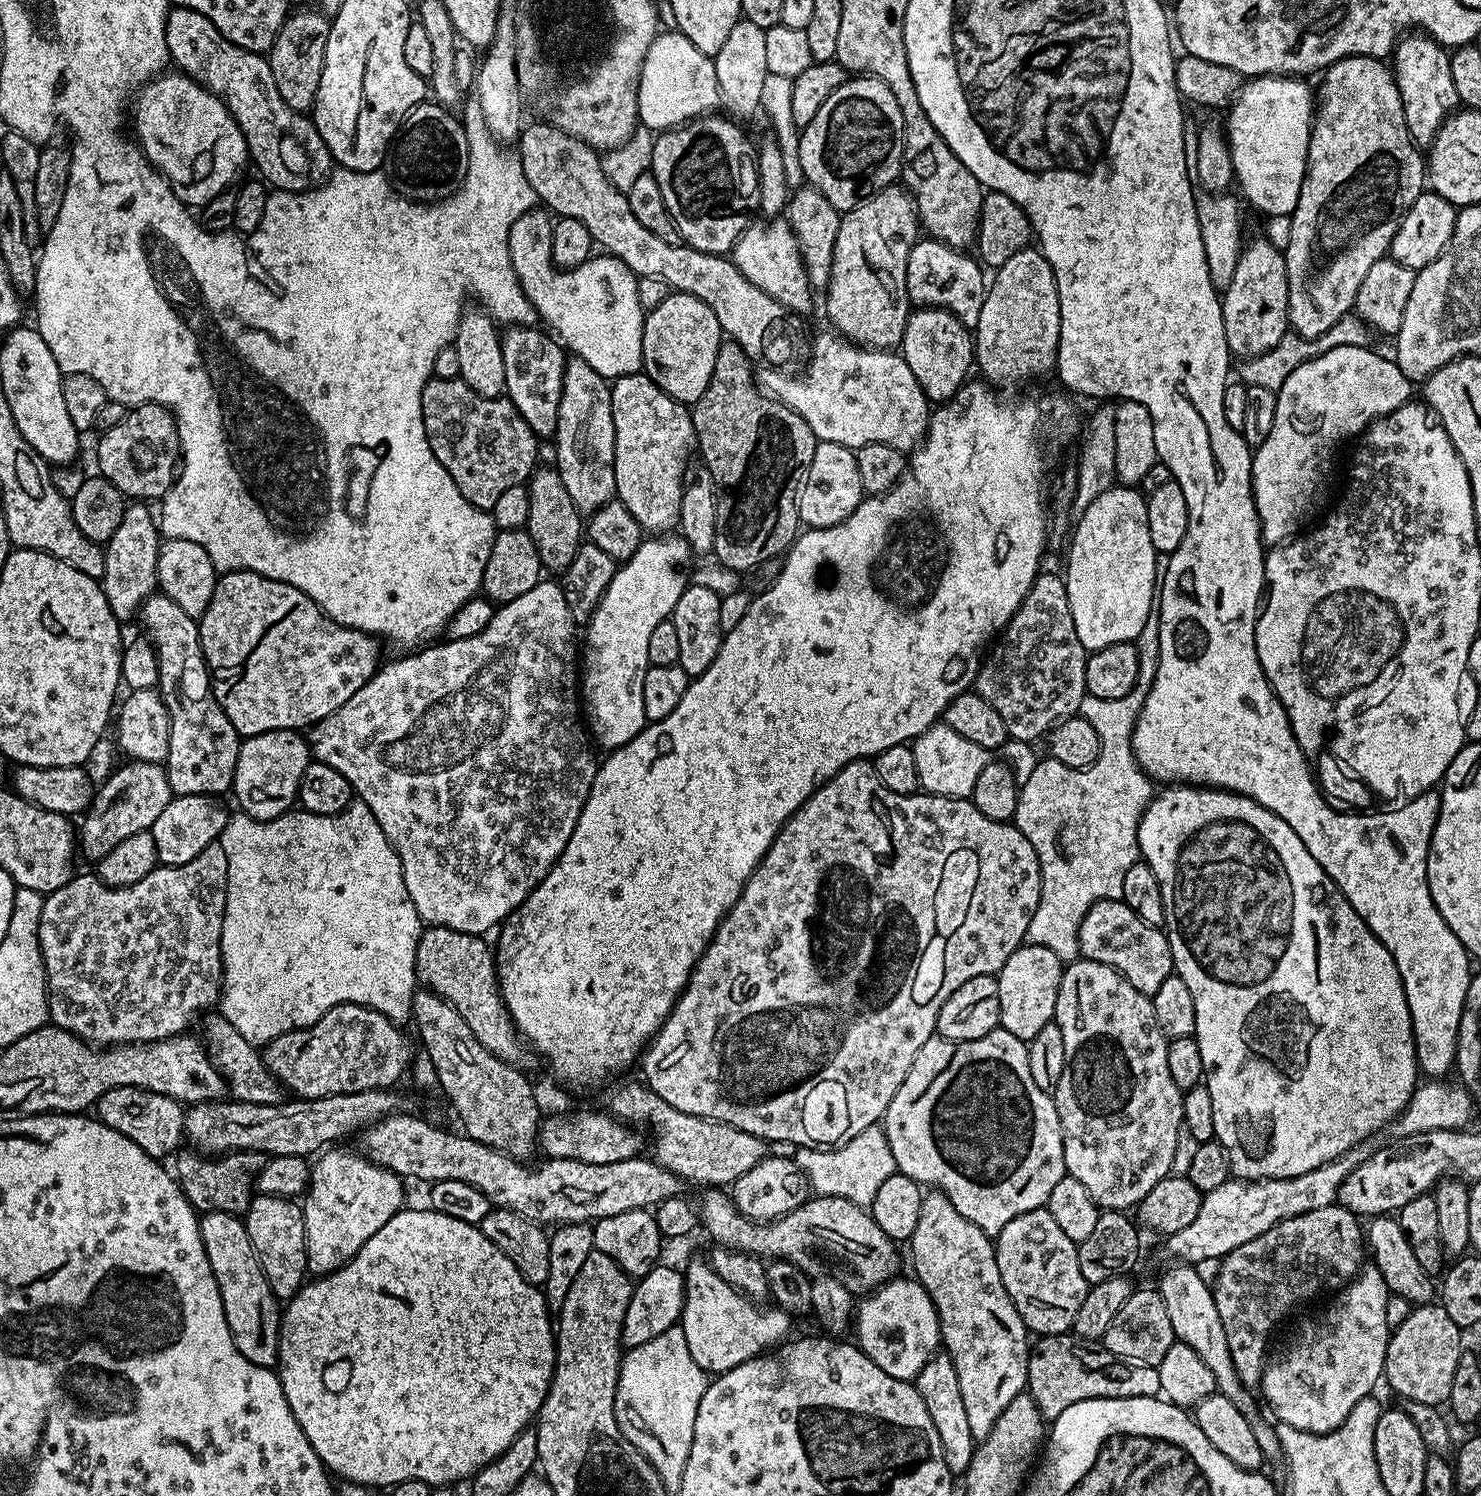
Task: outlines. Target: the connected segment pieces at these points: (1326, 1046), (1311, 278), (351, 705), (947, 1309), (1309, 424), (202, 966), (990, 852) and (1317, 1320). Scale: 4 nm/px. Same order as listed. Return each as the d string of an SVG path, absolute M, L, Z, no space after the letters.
M1168 786L1160 791L1155 793L1154 799L1151 800L1147 810L1142 814L1140 825L1138 826L1138 846L1140 847L1140 856L1143 863L1148 864L1150 870L1154 870L1154 878L1158 878L1158 886L1162 890L1164 928L1168 937L1168 945L1172 951L1172 966L1175 975L1180 976L1182 982L1186 982L1187 988L1190 989L1190 998L1194 998L1195 1038L1198 1042L1198 1050L1202 1050L1203 1083L1208 1089L1210 1102L1214 1106L1214 1137L1219 1140L1220 1145L1226 1150L1226 1154L1230 1158L1232 1176L1235 1179L1281 1180L1282 1178L1294 1178L1298 1174L1310 1174L1310 1170L1318 1170L1318 1166L1326 1166L1326 1162L1334 1162L1339 1156L1346 1154L1346 1150L1371 1141L1373 1139L1371 1136L1379 1128L1384 1128L1387 1124L1389 1127L1396 1117L1408 1107L1412 1093L1418 1087L1418 1079L1416 1080L1416 1076L1418 1077L1416 1043L1412 1033L1410 1006L1406 1002L1406 990L1402 986L1398 966L1394 962L1390 950L1386 950L1386 946L1382 946L1382 942L1378 942L1378 938L1372 933L1370 926L1366 926L1366 922L1362 922L1362 918L1354 910L1354 906L1350 906L1347 898L1340 893L1340 888L1337 884L1324 873L1322 866L1318 866L1318 862L1312 857L1310 850L1306 850L1302 838L1298 838L1298 834L1294 834L1294 830L1290 830L1290 826L1286 826L1286 822L1282 822L1282 818L1278 818L1278 814L1266 810L1266 806L1254 802L1248 796L1240 796L1236 792L1225 792L1222 788Z
M1343 56L1323 73L1324 81L1320 84L1320 92L1318 88L1318 103L1314 108L1312 137L1308 147L1308 165L1304 171L1304 181L1302 190L1298 194L1296 209L1291 214L1290 238L1282 248L1288 283L1288 322L1291 331L1297 336L1304 337L1305 340L1317 340L1319 336L1330 330L1330 326L1334 326L1342 317L1349 315L1355 309L1358 286L1362 286L1370 266L1374 266L1374 262L1385 259L1386 253L1392 247L1394 234L1400 228L1401 216L1410 210L1412 203L1426 188L1425 157L1421 149L1412 143L1412 136L1406 126L1406 114L1402 114L1402 98L1396 85L1396 77L1393 69L1389 65L1387 68L1384 64L1387 63L1375 56Z
M541 579L540 583L534 586L534 590L526 590L526 594L522 594L522 598L514 598L509 604L499 605L496 613L490 618L490 626L486 626L486 630L482 630L470 638L462 638L461 640L448 638L445 639L445 644L436 644L440 642L432 642L427 646L421 647L419 650L412 650L407 654L401 655L404 656L401 660L392 660L389 664L387 661L383 666L376 669L375 674L362 686L362 690L358 690L358 694L354 694L354 698L350 698L350 702L346 702L341 708L334 710L334 714L330 714L326 718L316 721L315 724L307 729L306 739L310 745L311 755L317 760L326 762L326 766L334 766L334 770L338 770L338 774L342 774L347 778L353 793L355 793L366 806L370 806L374 818L378 818L378 826L382 826L382 834L386 834L390 846L395 850L400 859L402 874L406 882L406 894L410 894L410 902L414 902L414 910L418 910L421 921L423 921L425 925L449 927L450 930L464 931L466 934L481 937L488 934L488 931L490 931L492 927L495 929L497 926L503 925L504 921L516 911L516 907L519 906L537 886L539 886L542 882L542 878L552 869L557 858L562 854L562 850L566 846L566 842L570 838L574 826L578 822L578 814L582 810L582 806L590 794L590 786L596 777L598 756L592 753L594 744L590 739L590 733L586 727L585 721L582 719L582 704L578 699L578 636L576 640L578 628L577 625L572 622L570 606L566 606L563 587L561 587L557 581L555 584L552 580L555 579Z
M932 1190L921 1199L918 1226L914 1226L910 1247L915 1279L927 1290L940 1319L943 1351L954 1362L954 1370L958 1370L958 1386L962 1386L962 1403L966 1409L970 1434L978 1442L985 1440L990 1430L994 1430L998 1414L1002 1414L1002 1410L1006 1410L1006 1406L1010 1406L1010 1402L1014 1402L1014 1398L1025 1391L1030 1351L1028 1327L1018 1314L1010 1294L1006 1294L1006 1286L1002 1286L993 1237L978 1230L974 1222L962 1218L962 1214L954 1210L954 1202L950 1202L950 1198Z
M1358 346L1326 350L1326 354L1302 362L1302 366L1298 366L1294 374L1282 382L1280 391L1276 393L1274 426L1270 426L1266 442L1252 453L1252 497L1256 500L1260 538L1265 545L1275 546L1293 539L1301 531L1300 524L1306 523L1319 510L1324 500L1324 483L1328 480L1328 463L1343 440L1359 437L1369 424L1413 399L1413 381L1402 374L1395 359L1388 357L1387 360L1372 351L1371 347Z
M220 843L206 846L194 862L186 862L182 866L157 866L153 872L146 874L142 882L134 882L125 888L111 888L103 884L95 874L89 876L73 875L58 890L44 896L42 918L38 922L38 942L42 950L44 973L48 983L48 1019L53 1025L67 1032L73 1032L79 1040L87 1040L93 1046L115 1046L117 1044L149 1044L155 1040L165 1040L189 1031L188 1023L201 1014L217 1007L224 982L224 963L220 953L220 939L224 925L224 907L226 906L226 890L228 889L228 867L226 866L226 850Z
M871 759L851 760L849 764L842 766L842 770L838 770L838 774L834 778L830 778L830 782L826 782L819 788L786 821L780 833L774 838L770 850L761 858L754 874L750 874L738 902L734 902L734 906L724 915L724 921L716 927L711 942L704 947L704 953L696 961L696 967L693 968L692 975L688 977L688 984L676 1000L672 1012L665 1018L661 1028L656 1031L652 1043L643 1049L642 1064L644 1060L645 1076L643 1079L648 1087L654 1090L654 1094L658 1094L658 1098L670 1102L670 1106L674 1106L674 1110L682 1110L682 1114L694 1114L707 1120L717 1120L723 1124L729 1124L738 1130L746 1130L746 1134L754 1134L765 1142L781 1140L784 1144L792 1144L791 1146L802 1148L818 1147L825 1150L838 1148L840 1145L850 1142L850 1138L862 1134L862 1130L866 1130L871 1124L880 1124L883 1121L885 1110L890 1106L894 1094L898 1094L898 1086L902 1086L906 1074L910 1074L910 1066L914 1062L918 1050L922 1050L922 1046L931 1036L937 1035L936 1019L938 1018L938 1010L942 1010L942 1002L946 1002L946 998L950 998L950 994L954 994L954 990L958 990L958 986L962 986L962 982L970 982L970 978L978 978L979 976L996 976L999 973L1000 968L1006 962L1006 958L1010 958L1010 954L1014 954L1014 950L1025 943L1030 918L1034 918L1034 910L1038 910L1039 897L1040 863L1038 862L1038 854L1034 850L1034 846L1030 846L1026 834L1022 834L1022 830L1018 830L1015 823L986 818L986 814L982 814L982 810L978 810L968 798L930 796L927 794L914 796L894 794L894 790L886 790L886 786L882 786L876 773L875 763Z
M1374 1266L1361 1267L1356 1277L1335 1293L1332 1305L1321 1316L1304 1320L1292 1336L1288 1349L1281 1360L1269 1359L1264 1366L1259 1391L1264 1391L1264 1400L1272 1407L1280 1424L1294 1426L1294 1430L1326 1434L1346 1422L1350 1410L1358 1406L1362 1398L1373 1395L1376 1383L1381 1383L1386 1362L1386 1346L1390 1329L1386 1322L1386 1302L1390 1293L1386 1278Z

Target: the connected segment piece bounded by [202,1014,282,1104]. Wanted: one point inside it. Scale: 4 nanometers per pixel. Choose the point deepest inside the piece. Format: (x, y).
(247, 1078)

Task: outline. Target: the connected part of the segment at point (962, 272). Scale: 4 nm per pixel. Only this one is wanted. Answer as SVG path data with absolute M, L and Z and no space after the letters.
M931 238L917 239L916 244L910 250L910 258L906 262L906 290L909 301L913 305L925 308L942 308L945 312L954 314L969 330L975 329L978 322L978 314L982 314L982 302L986 291L985 269L975 259L968 257L967 251L951 248L940 240Z

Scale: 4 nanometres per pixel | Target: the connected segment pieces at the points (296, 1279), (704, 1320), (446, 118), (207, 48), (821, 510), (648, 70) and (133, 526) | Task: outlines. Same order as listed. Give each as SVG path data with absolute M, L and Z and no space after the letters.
M253 1195L252 1204L243 1217L254 1254L264 1271L266 1282L277 1301L287 1302L303 1288L309 1275L306 1254L306 1226L304 1209L295 1199L287 1196Z
M707 1259L690 1261L683 1273L684 1315L680 1317L679 1327L686 1334L686 1346L690 1346L694 1362L698 1362L705 1373L728 1372L734 1366L777 1347L789 1335L789 1313L785 1309L775 1306L759 1308L755 1299L739 1292L733 1284L722 1282Z
M421 102L408 113L386 157L388 181L408 200L435 204L453 196L468 173L468 134L455 111L435 102Z
M173 7L168 13L166 22L166 46L171 63L185 75L191 76L203 88L209 88L215 96L223 100L224 105L232 111L232 117L240 123L251 163L256 163L256 168L261 177L273 189L282 192L309 192L318 188L334 171L332 151L322 142L315 123L303 112L295 112L286 102L282 102L282 94L278 94L278 86L274 82L274 70L270 70L267 55L242 50L242 46L234 46L206 18L206 14L198 14L198 10Z
M819 441L814 450L814 458L804 475L800 486L800 495L796 505L800 511L801 525L813 528L829 528L840 524L866 498L862 478L858 478L858 462L853 449L842 446L838 442Z
M657 31L654 42L650 42L650 50L646 50L638 86L639 123L656 134L711 113L715 109L712 107L722 100L715 59L702 54L702 50L680 31L664 31Z
M132 502L122 514L122 522L118 522L118 530L108 539L104 549L104 577L100 587L106 594L106 602L116 619L127 622L139 613L140 607L149 596L157 591L156 571L158 570L158 550L162 537L157 517L147 503Z

